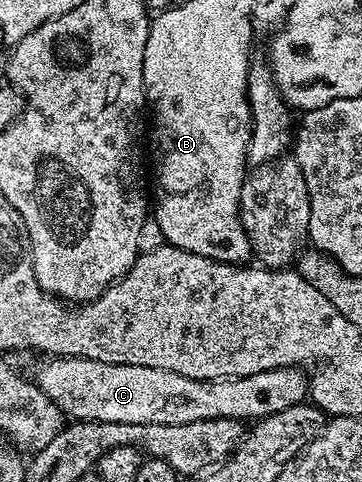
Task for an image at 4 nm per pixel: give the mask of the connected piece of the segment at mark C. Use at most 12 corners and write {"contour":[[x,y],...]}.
{"contour":[[54,356],[37,386],[66,418],[249,423],[302,404],[292,365],[196,381]]}

